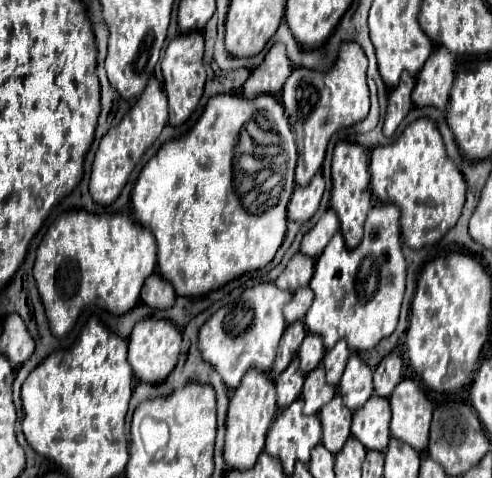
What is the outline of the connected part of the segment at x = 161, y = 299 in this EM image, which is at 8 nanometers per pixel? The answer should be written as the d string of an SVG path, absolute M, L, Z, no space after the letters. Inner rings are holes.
M157 273L151 275L143 289L141 289L141 301L153 309L169 309L175 305L177 293L169 281L159 277Z

